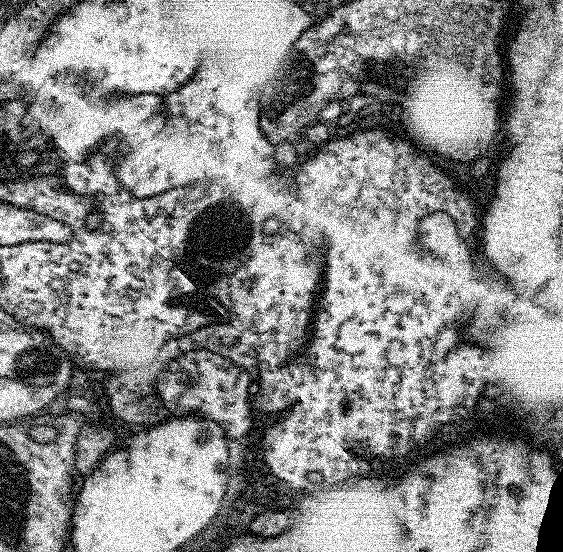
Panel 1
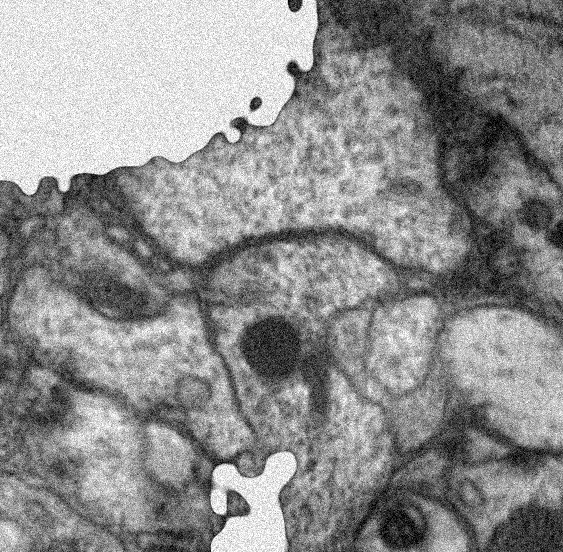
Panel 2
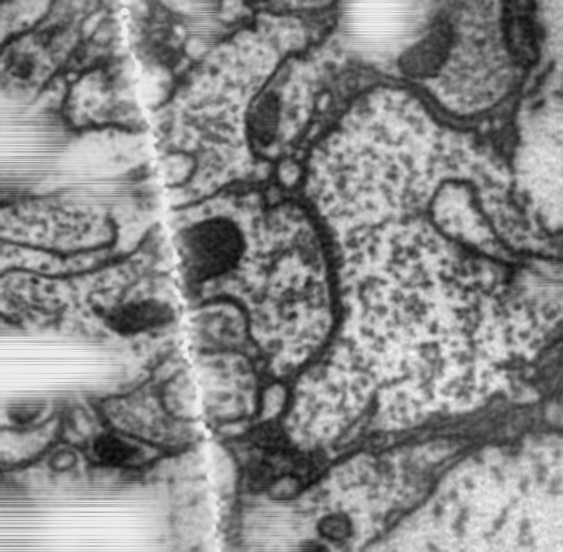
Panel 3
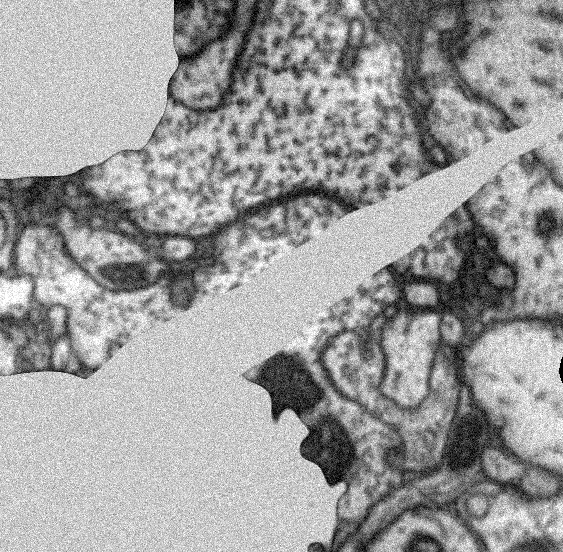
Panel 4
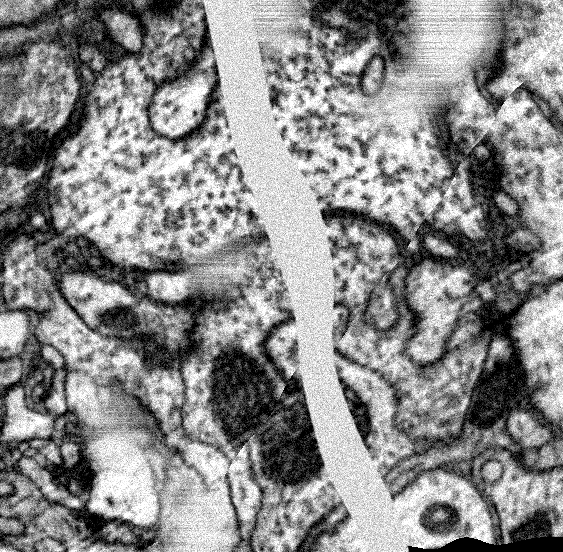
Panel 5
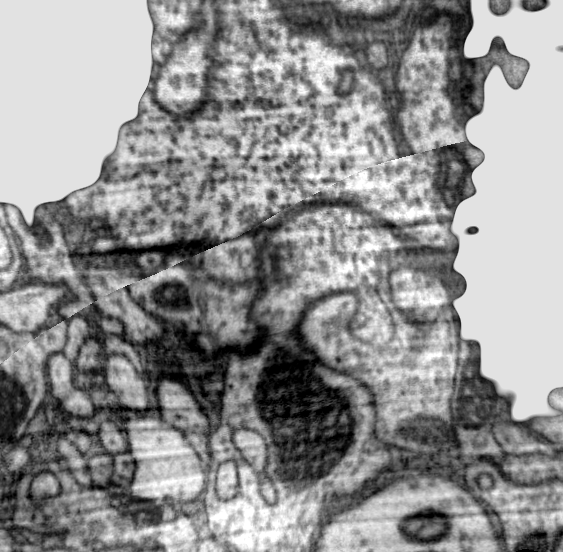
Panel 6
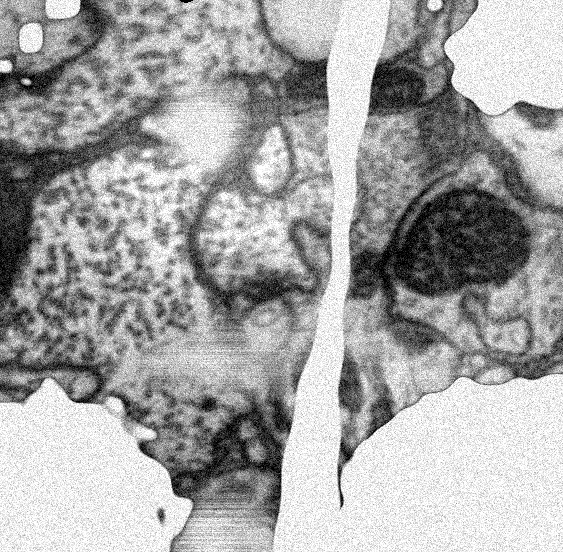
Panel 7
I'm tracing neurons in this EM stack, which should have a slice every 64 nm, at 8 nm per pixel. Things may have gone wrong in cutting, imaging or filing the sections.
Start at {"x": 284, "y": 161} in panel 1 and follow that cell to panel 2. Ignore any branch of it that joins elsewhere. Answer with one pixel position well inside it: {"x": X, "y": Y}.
{"x": 180, "y": 283}

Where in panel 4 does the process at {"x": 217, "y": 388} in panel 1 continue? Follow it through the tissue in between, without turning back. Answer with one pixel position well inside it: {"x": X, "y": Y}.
{"x": 410, "y": 338}

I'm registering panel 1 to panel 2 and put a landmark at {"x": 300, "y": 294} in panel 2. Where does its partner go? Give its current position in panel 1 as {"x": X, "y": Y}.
{"x": 260, "y": 277}

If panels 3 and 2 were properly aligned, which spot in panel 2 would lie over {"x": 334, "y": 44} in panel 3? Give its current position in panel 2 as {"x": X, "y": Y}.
{"x": 56, "y": 218}

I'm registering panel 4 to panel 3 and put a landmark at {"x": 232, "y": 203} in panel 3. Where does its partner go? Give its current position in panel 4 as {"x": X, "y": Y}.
{"x": 199, "y": 296}

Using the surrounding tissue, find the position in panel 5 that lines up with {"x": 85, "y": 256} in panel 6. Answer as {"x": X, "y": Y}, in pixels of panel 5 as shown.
{"x": 67, "y": 274}

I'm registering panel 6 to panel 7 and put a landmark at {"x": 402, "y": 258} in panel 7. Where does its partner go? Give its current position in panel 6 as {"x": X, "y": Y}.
{"x": 294, "y": 380}

